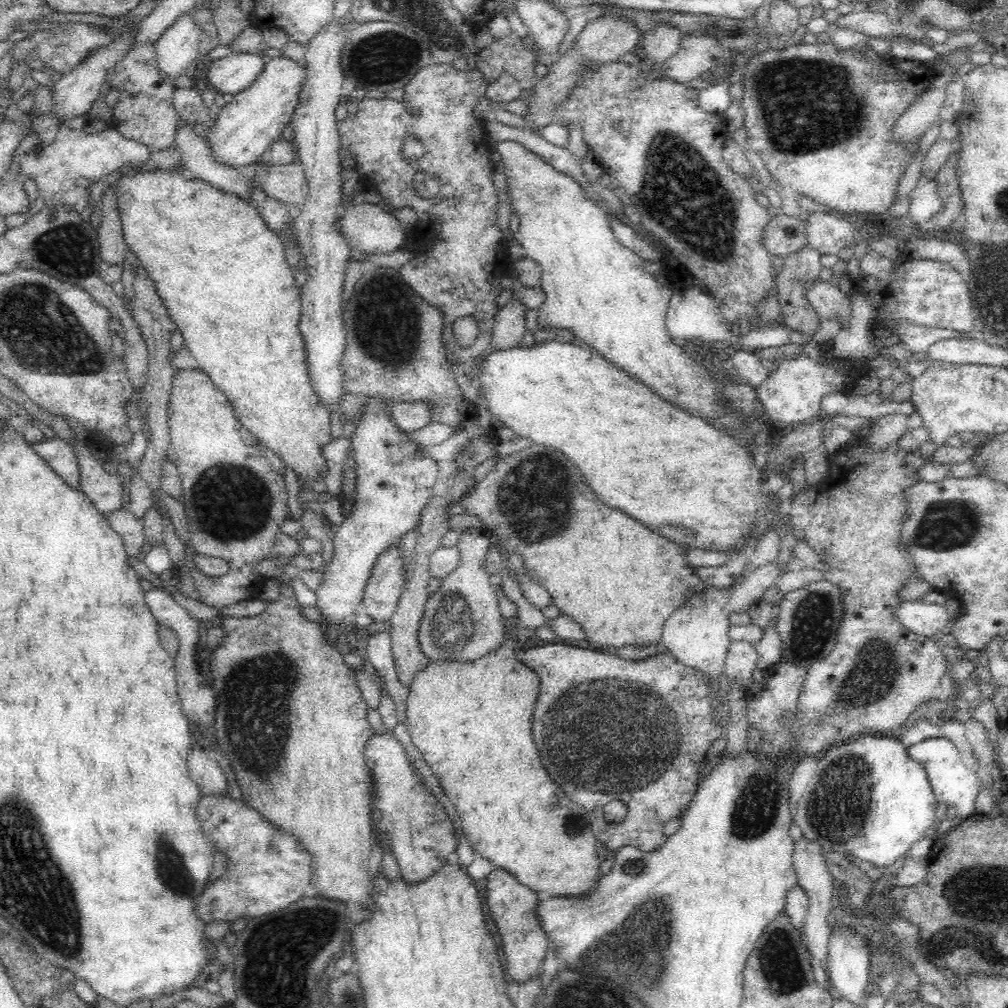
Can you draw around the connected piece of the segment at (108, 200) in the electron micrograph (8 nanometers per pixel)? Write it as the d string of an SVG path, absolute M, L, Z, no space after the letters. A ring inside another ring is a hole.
M112 185L107 188L101 200L101 210L102 222L97 229L100 260L108 265L120 265L123 270L128 248L123 237L122 215L116 207L116 195Z

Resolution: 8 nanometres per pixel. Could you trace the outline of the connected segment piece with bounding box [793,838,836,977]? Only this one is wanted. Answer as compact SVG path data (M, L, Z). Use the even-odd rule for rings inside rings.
M812 839L805 841L800 841L795 844L795 851L793 852L793 867L794 872L797 876L797 886L802 887L806 891L806 896L808 896L808 912L805 916L804 923L804 934L808 938L808 947L810 948L810 954L818 960L822 960L824 964L824 971L826 976L830 976L828 970L828 954L830 954L830 935L832 929L830 928L827 918L829 912L831 911L830 899L832 898L832 893L834 890L835 881L824 863L824 857L822 857L823 852L820 849L820 845Z

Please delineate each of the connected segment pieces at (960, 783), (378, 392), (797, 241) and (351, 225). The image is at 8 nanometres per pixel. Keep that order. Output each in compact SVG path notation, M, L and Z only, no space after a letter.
M943 736L938 738L928 738L923 742L918 742L907 748L907 753L912 760L919 762L926 776L930 787L932 787L932 794L936 797L937 802L945 802L948 804L954 804L956 807L956 815L962 819L968 818L976 813L976 797L982 786L980 779L976 771L964 762L964 760L958 754L958 750L953 743Z
M382 265L364 268L343 312L346 344L341 369L346 392L363 400L382 399L386 404L426 401L432 409L430 423L450 425L452 434L461 432L475 420L477 408L456 385L450 365L446 361L442 345L442 316L442 311L416 294L394 269Z
M774 213L766 225L763 234L764 246L770 254L786 258L805 247L806 224L799 217Z
M356 202L343 209L341 230L345 232L354 255L362 257L369 255L392 255L398 249L406 249L406 233L404 227L394 215L384 211L376 204Z

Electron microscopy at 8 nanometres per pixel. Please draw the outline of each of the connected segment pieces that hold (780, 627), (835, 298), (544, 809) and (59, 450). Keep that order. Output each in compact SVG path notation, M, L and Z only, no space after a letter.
M826 579L808 584L806 588L792 590L785 595L776 612L774 624L780 635L780 661L808 670L813 662L824 658L836 646L839 624L844 618L844 591Z
M822 279L812 281L807 286L807 301L812 305L812 308L819 314L819 320L835 319L839 325L839 330L849 329L849 320L851 317L851 297L840 291L836 282L824 282Z
M508 628L505 634L507 640L500 650L495 650L490 654L481 656L475 661L430 661L429 665L416 673L408 691L406 701L407 727L414 746L422 754L422 758L437 776L440 786L445 791L445 795L458 812L457 816L461 820L461 830L466 836L466 840L473 850L476 850L481 857L488 859L497 869L504 869L514 875L518 883L531 888L532 891L544 892L550 897L585 897L589 895L597 885L603 875L600 870L601 861L596 854L598 842L592 829L588 813L580 805L563 792L560 785L556 784L549 776L548 771L542 765L538 749L534 746L530 724L532 724L532 710L539 695L540 677L530 668L526 667L522 661L516 658L514 646L516 646L516 630Z
M47 438L38 444L30 445L47 464L49 468L73 490L79 488L80 470L76 456L64 440Z

